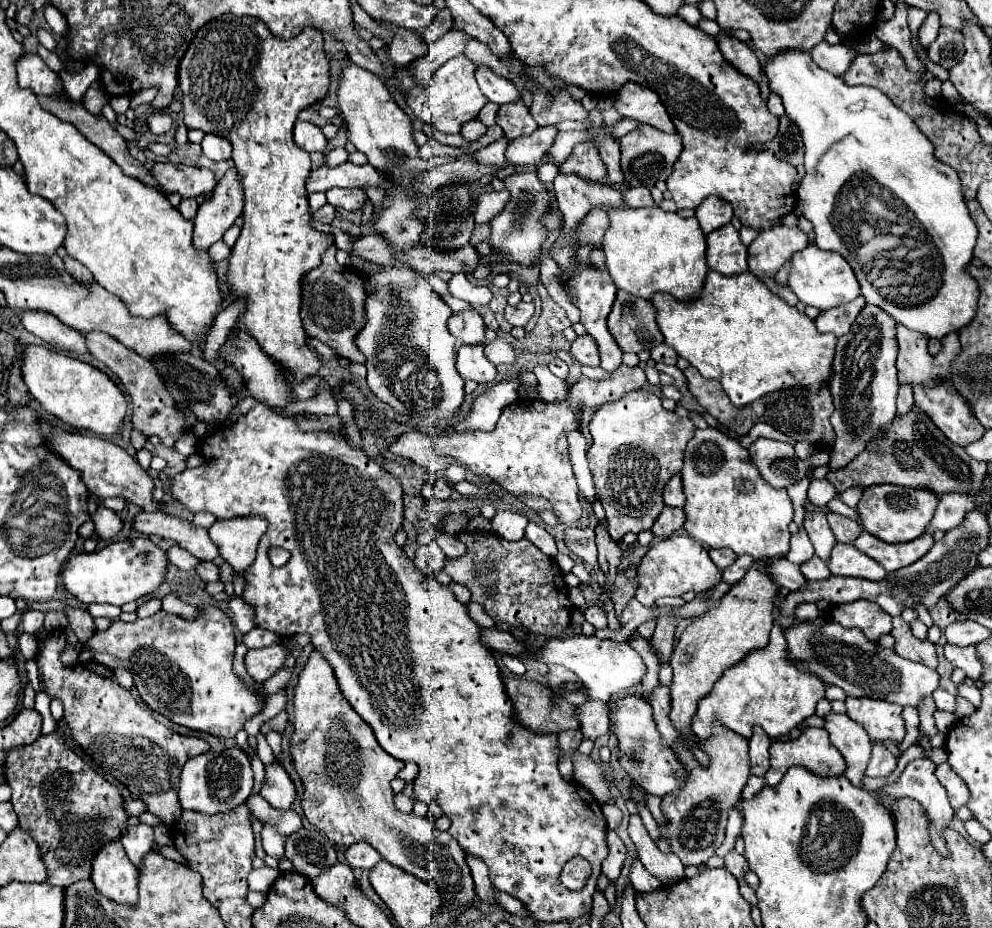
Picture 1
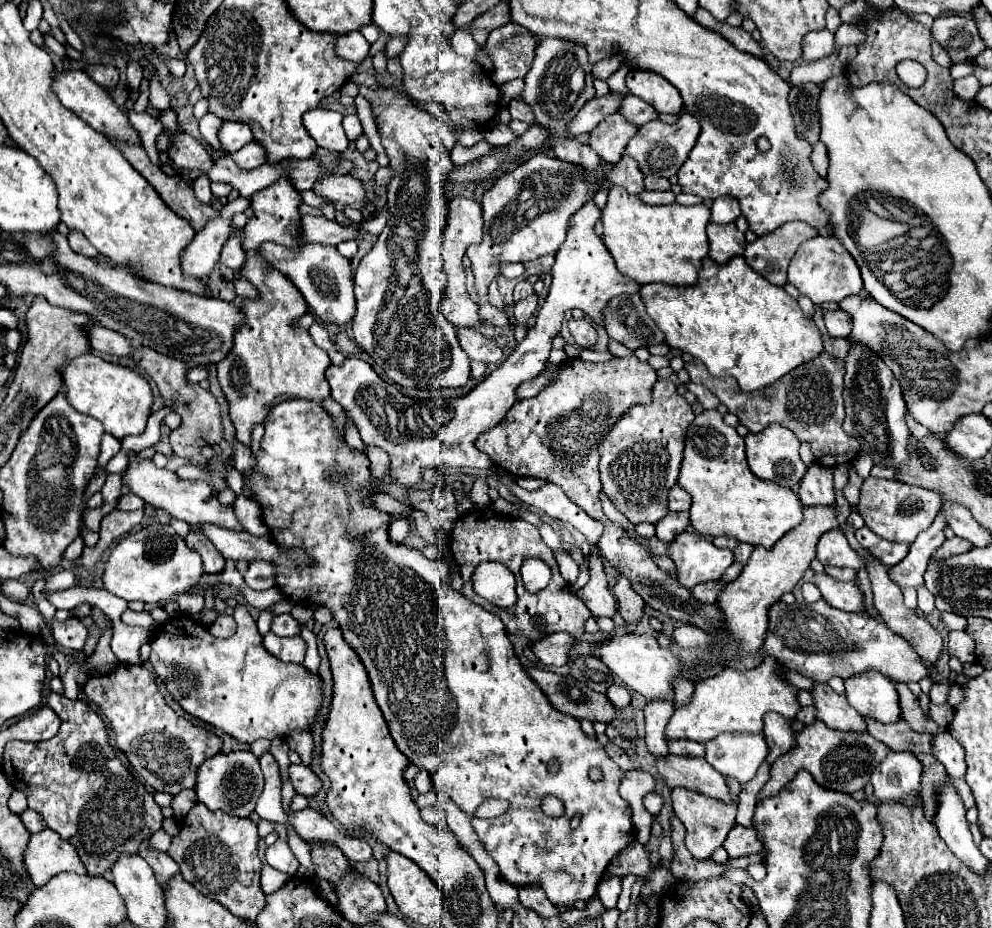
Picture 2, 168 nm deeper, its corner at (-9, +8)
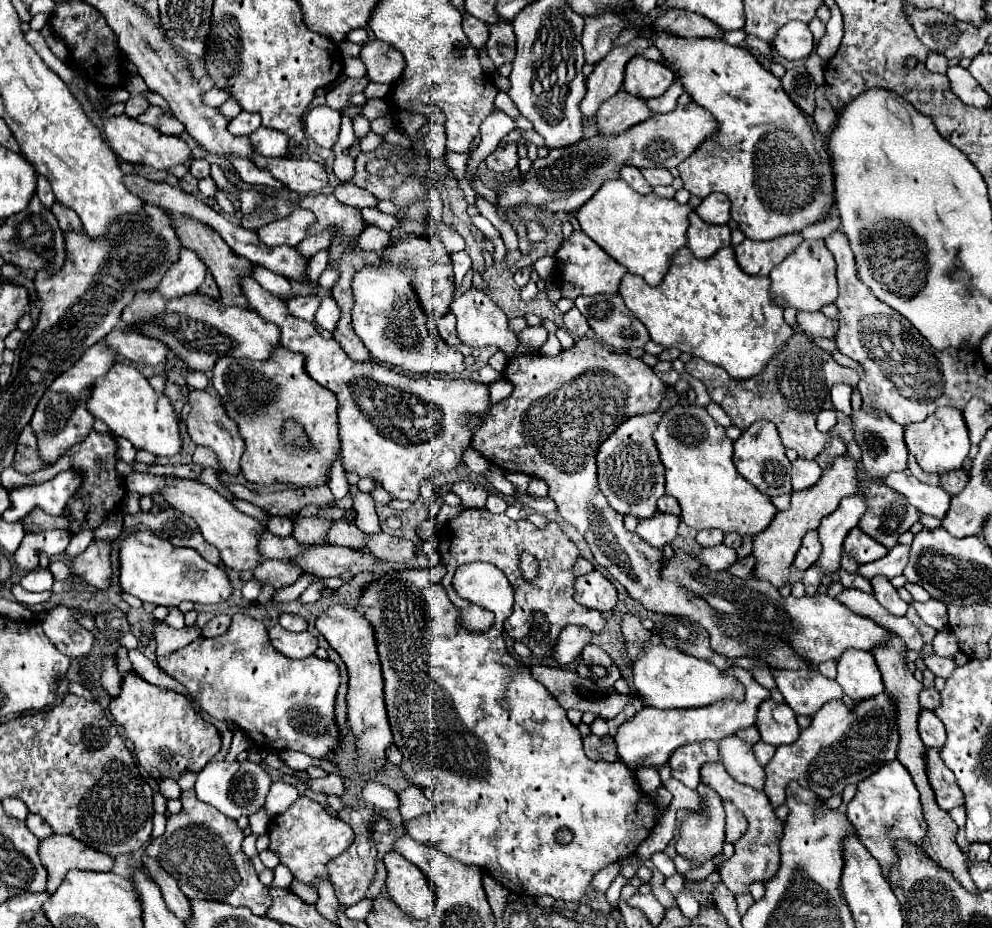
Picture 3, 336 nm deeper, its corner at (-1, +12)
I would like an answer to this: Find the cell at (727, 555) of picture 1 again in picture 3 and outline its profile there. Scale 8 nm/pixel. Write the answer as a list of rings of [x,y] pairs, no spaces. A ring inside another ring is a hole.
[[[702,530],[698,532],[696,536],[696,542],[702,546],[702,548],[708,548],[708,546],[718,546],[722,544],[724,540],[724,534],[720,530]]]

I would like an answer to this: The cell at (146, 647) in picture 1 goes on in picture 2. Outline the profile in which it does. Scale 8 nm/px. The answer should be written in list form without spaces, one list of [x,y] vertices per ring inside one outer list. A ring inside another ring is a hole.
[[[236,606],[234,620],[238,630],[232,638],[214,638],[206,626],[194,622],[188,616],[172,618],[152,636],[150,662],[158,678],[166,684],[168,692],[178,700],[178,704],[192,716],[224,730],[240,742],[256,742],[260,738],[286,738],[294,730],[310,730],[316,722],[318,710],[324,700],[324,686],[318,674],[308,672],[302,664],[284,664],[276,656],[270,656],[262,648],[262,634],[256,628],[254,618],[246,606]]]

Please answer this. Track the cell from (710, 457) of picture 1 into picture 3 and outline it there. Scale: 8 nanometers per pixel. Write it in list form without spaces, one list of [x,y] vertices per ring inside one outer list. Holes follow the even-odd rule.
[[[676,406],[672,408],[662,422],[658,424],[658,430],[654,432],[654,440],[658,444],[662,464],[666,468],[666,494],[678,498],[682,506],[680,518],[694,530],[710,530],[718,528],[724,534],[738,532],[740,536],[756,536],[768,528],[776,514],[776,506],[772,500],[762,494],[758,488],[754,488],[750,482],[744,480],[744,476],[738,474],[738,470],[732,464],[732,448],[734,440],[726,436],[726,430],[706,412],[706,408],[700,406]]]

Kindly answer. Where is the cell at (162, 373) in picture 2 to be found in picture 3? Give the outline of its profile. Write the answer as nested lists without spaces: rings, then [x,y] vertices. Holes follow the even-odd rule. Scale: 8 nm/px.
[[[204,390],[200,392],[190,392],[188,394],[188,404],[192,406],[190,416],[188,416],[188,436],[196,446],[208,446],[218,454],[220,468],[230,474],[238,474],[240,470],[240,456],[242,456],[242,438],[238,436],[236,424],[228,418],[224,406],[220,400]]]

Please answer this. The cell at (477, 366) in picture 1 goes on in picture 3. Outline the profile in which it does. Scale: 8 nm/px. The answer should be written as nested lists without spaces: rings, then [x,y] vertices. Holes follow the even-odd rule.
[[[448,312],[446,316],[442,316],[442,318],[436,320],[434,324],[436,324],[436,328],[438,328],[438,334],[446,340],[446,344],[450,344],[450,346],[454,346],[454,348],[462,346],[460,338],[458,338],[458,334],[456,334],[456,318],[452,316],[452,312]]]

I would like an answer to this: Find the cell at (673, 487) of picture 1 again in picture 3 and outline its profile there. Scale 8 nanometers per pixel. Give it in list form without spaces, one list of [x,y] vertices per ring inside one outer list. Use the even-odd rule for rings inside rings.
[[[662,496],[658,500],[658,512],[668,512],[668,514],[676,514],[678,516],[680,514],[680,504],[672,496]]]

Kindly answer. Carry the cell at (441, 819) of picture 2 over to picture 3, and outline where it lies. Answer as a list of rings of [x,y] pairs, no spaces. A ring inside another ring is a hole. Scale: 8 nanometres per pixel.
[[[346,807],[338,813],[338,817],[349,824],[355,833],[352,846],[346,852],[342,852],[338,858],[328,862],[328,874],[330,874],[328,880],[330,880],[330,884],[332,884],[334,892],[336,892],[338,902],[344,904],[344,906],[352,906],[352,904],[360,902],[366,896],[366,888],[368,888],[368,884],[370,884],[370,880],[374,876],[374,870],[376,870],[376,846],[374,846],[372,832],[370,832],[368,823],[375,814],[376,812],[372,809],[353,809],[350,807]]]

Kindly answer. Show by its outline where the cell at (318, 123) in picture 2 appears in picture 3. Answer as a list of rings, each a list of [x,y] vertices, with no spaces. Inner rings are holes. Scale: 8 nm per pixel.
[[[316,106],[304,116],[304,128],[318,146],[332,148],[340,132],[340,112],[328,106]]]

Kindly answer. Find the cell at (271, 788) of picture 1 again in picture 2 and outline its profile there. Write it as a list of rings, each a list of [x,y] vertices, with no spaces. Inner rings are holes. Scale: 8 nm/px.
[[[298,764],[298,766],[290,766],[290,778],[292,778],[292,784],[296,788],[298,794],[302,796],[316,796],[322,788],[322,780],[304,764]]]

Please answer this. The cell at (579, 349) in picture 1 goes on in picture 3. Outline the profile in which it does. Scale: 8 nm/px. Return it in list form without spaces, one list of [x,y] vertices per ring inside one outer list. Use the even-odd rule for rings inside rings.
[[[572,308],[572,310],[568,310],[566,314],[562,314],[562,320],[564,320],[564,328],[566,328],[568,334],[574,336],[574,338],[584,338],[584,334],[590,330],[586,318],[580,314],[578,308]]]

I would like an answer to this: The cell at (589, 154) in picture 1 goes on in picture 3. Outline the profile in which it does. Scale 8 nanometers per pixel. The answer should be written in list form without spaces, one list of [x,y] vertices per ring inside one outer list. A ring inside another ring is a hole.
[[[626,90],[616,92],[610,100],[602,104],[602,108],[598,108],[596,114],[598,134],[618,136],[650,116],[652,112],[646,108],[646,102],[642,98],[632,96]]]

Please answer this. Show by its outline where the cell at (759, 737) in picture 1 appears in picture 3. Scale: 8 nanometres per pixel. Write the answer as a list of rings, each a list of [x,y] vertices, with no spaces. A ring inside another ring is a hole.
[[[774,700],[760,704],[760,710],[756,714],[756,728],[760,732],[760,738],[772,746],[792,744],[800,736],[792,708],[788,704],[776,704]]]

